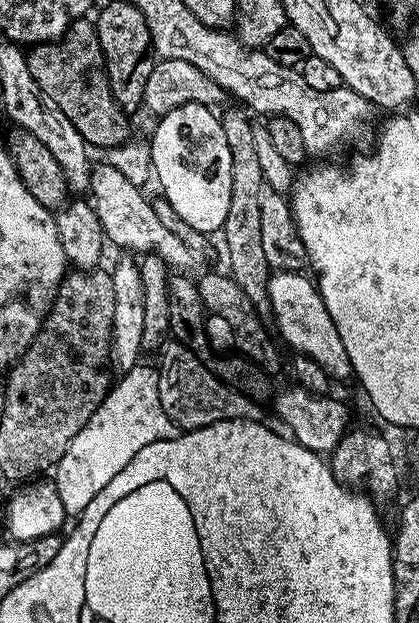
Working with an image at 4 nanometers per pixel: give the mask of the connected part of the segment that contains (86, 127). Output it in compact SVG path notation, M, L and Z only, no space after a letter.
M92 19L75 21L57 40L32 45L28 49L27 59L31 78L39 82L42 94L51 98L51 102L59 106L59 110L63 110L67 118L71 118L71 126L75 126L75 130L83 134L86 144L94 149L120 149L126 143L124 140L129 136L130 117L111 94L105 73L105 59L97 37L97 26Z

